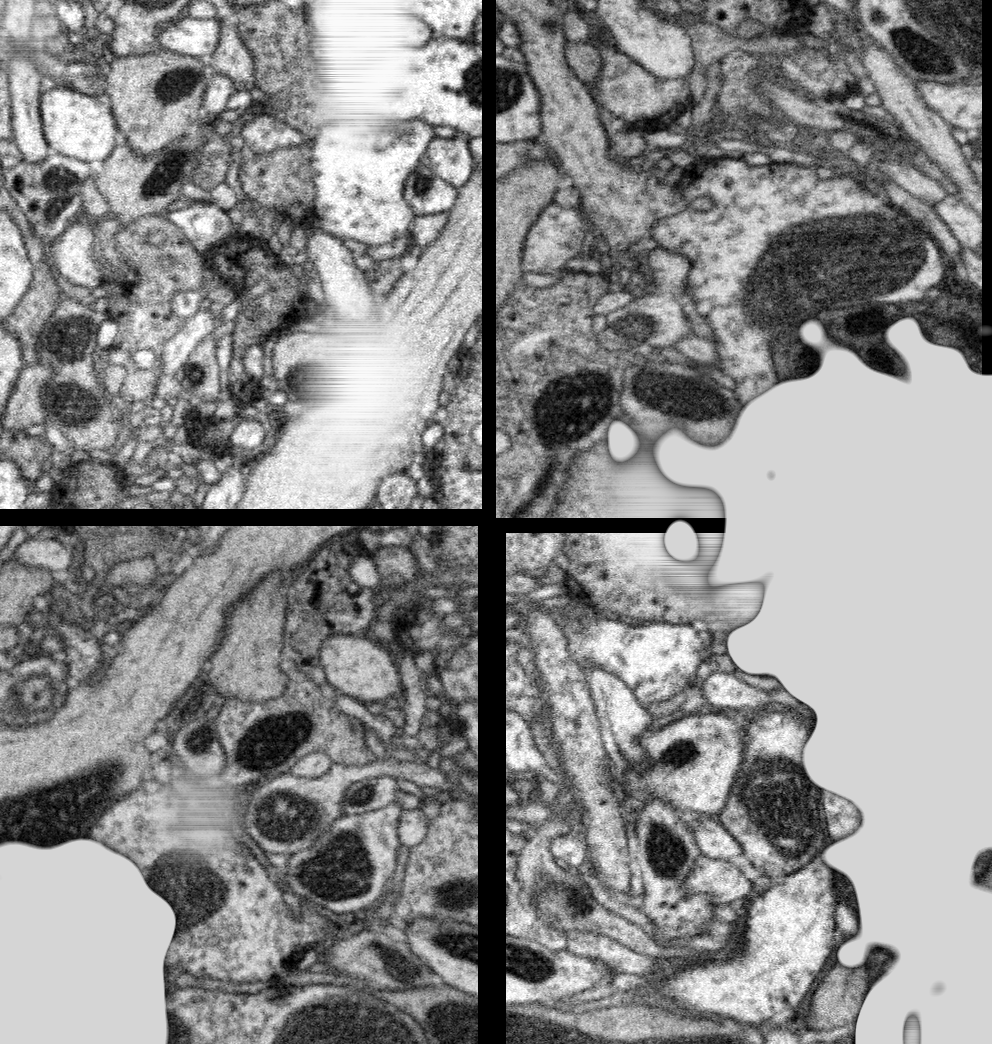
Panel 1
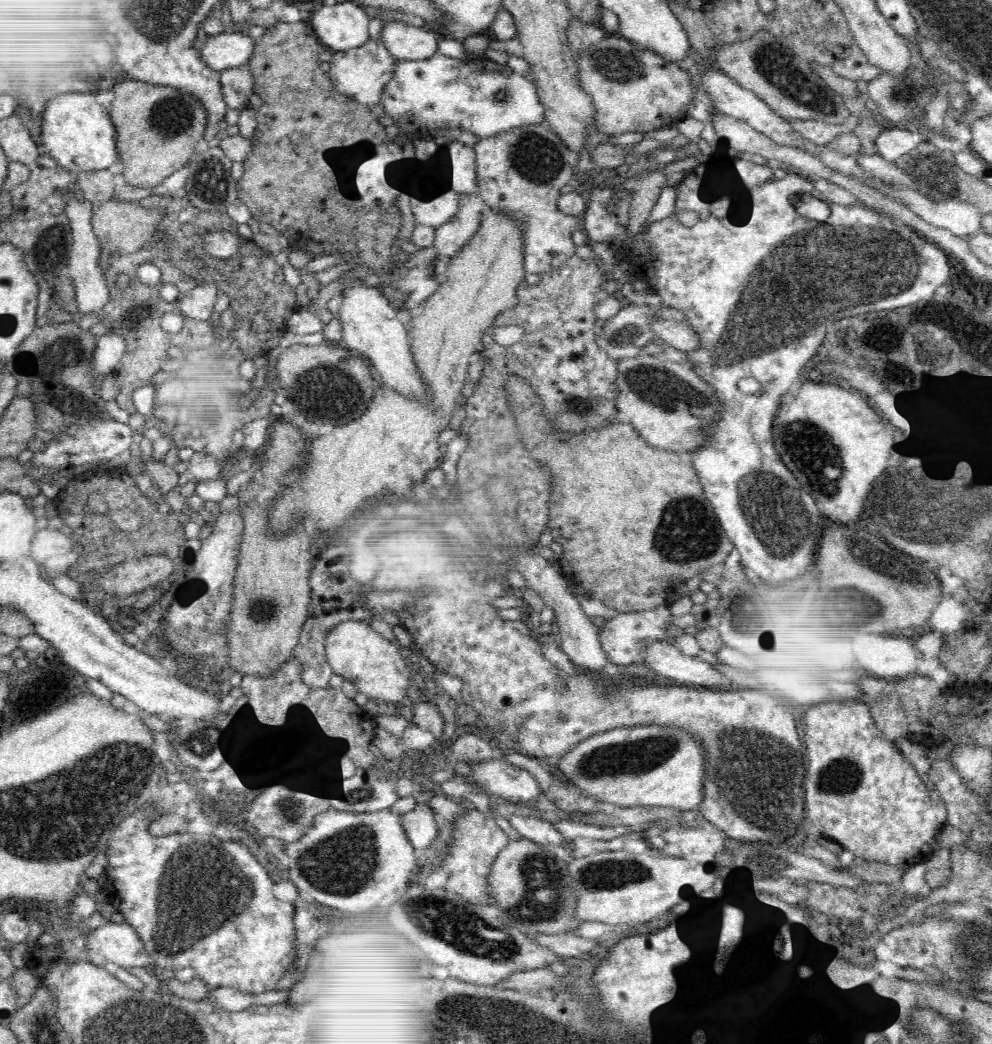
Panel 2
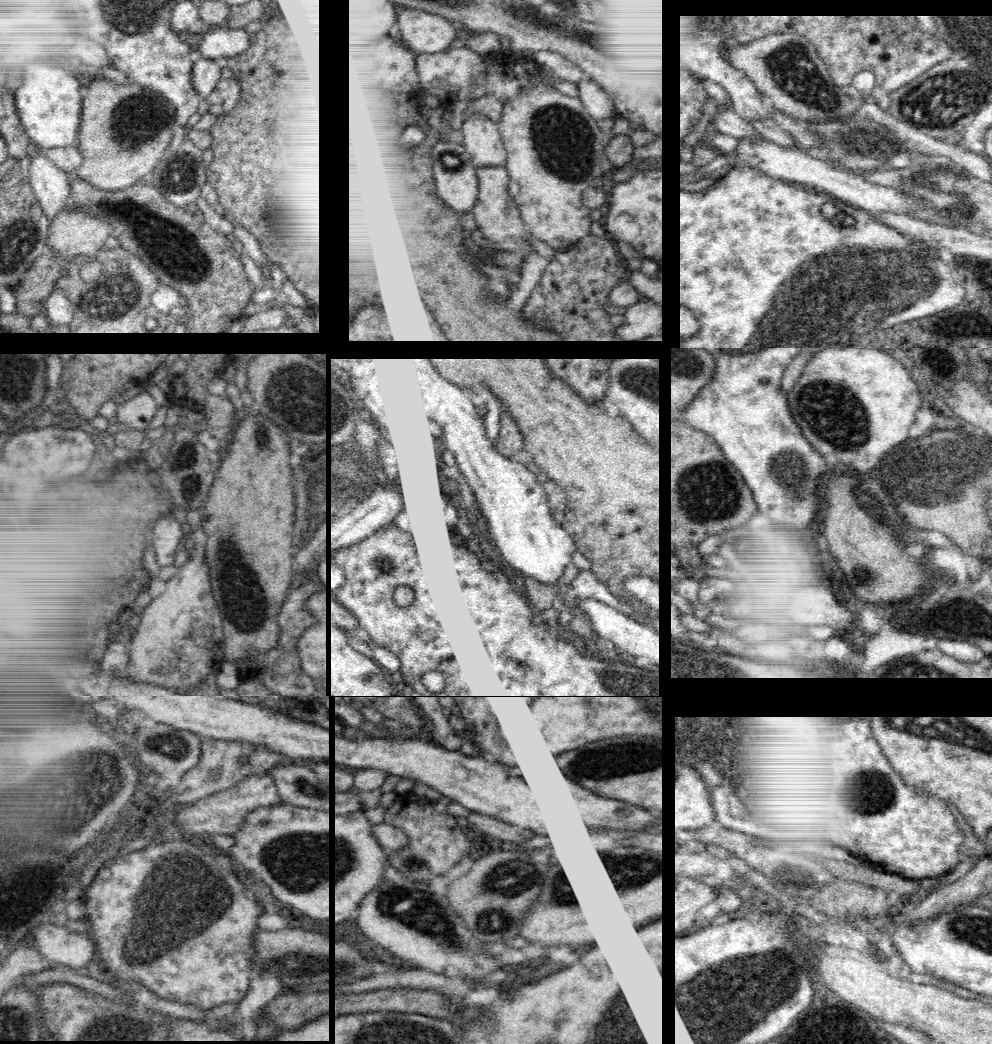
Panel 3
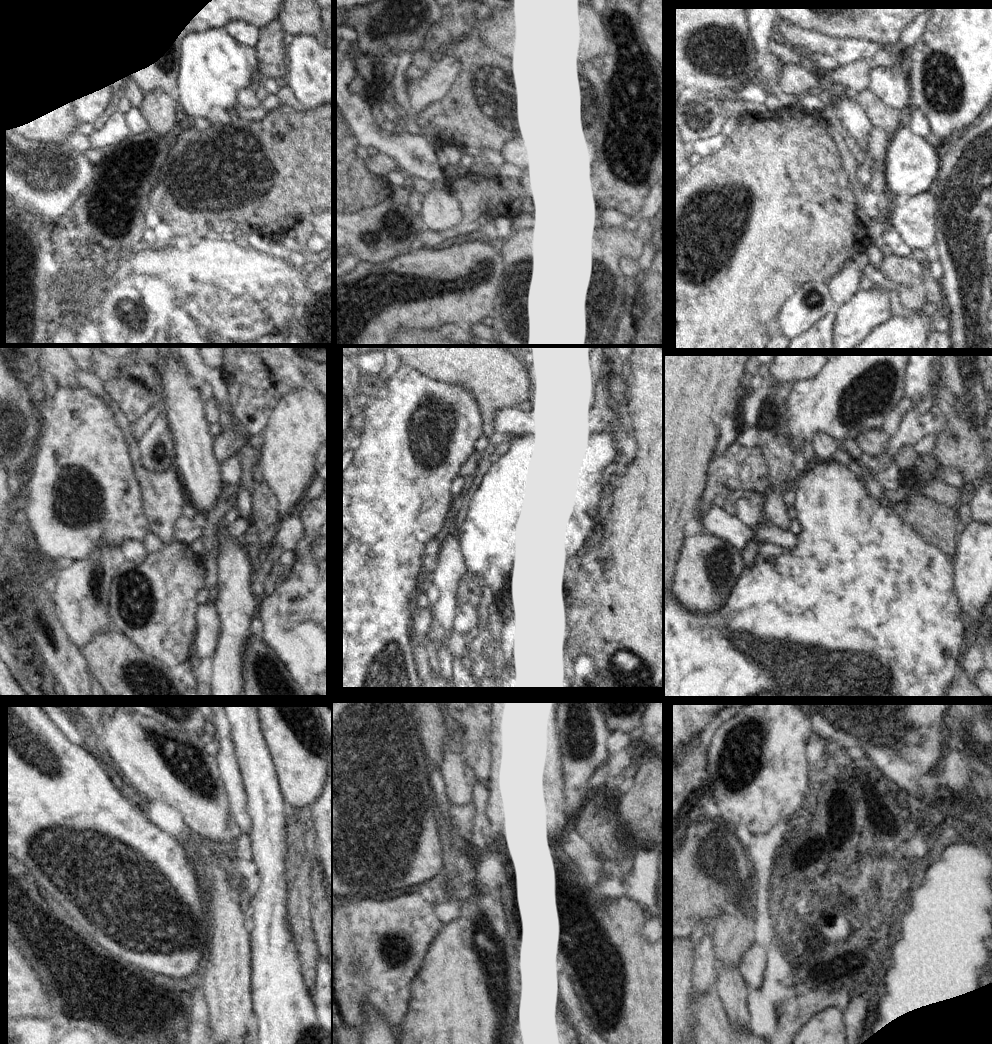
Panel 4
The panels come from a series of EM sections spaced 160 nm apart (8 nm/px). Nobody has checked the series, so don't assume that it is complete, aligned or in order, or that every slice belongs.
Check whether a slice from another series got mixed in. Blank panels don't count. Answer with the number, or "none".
none

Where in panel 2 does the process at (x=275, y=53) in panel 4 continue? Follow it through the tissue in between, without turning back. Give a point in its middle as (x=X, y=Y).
(x=7, y=475)

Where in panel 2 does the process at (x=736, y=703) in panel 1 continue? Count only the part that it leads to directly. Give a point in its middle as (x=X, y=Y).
(x=663, y=659)

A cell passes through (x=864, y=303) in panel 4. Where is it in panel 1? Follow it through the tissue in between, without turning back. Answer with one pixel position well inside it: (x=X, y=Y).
(x=451, y=159)

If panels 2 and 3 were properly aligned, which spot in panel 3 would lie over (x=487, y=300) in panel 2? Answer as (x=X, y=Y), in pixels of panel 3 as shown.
(x=519, y=287)

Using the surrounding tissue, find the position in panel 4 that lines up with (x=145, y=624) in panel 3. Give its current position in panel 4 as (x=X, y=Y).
(x=249, y=255)

